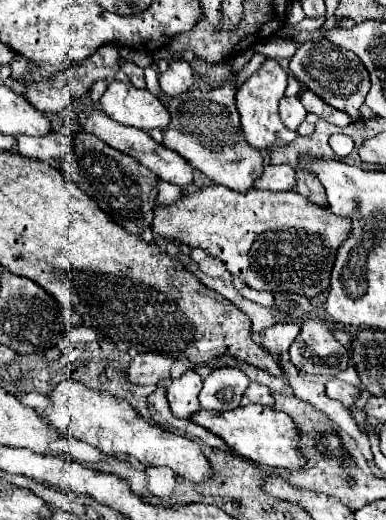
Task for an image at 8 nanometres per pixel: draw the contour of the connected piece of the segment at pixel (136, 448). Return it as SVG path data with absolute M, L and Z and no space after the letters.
M64 380L48 394L50 406L44 410L42 418L58 432L82 442L96 446L100 452L112 454L130 454L136 456L142 466L168 466L178 476L184 476L192 482L204 482L212 476L212 466L202 454L200 446L194 440L172 434L146 422L126 400L120 400L104 390L86 388L82 382Z

